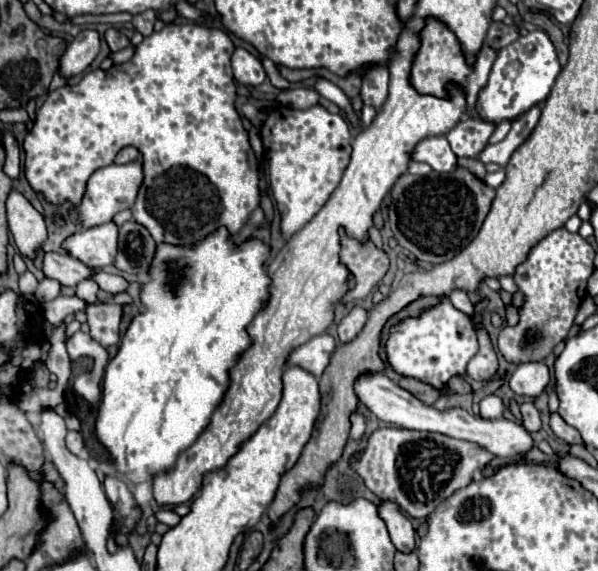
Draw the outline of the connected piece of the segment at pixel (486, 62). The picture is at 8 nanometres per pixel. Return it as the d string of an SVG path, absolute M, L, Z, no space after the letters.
M432 17L426 19L422 31L418 33L418 39L420 39L420 47L412 59L412 69L410 69L412 87L416 91L420 91L420 95L436 95L438 99L448 99L446 85L462 87L462 91L466 95L466 115L476 117L474 105L478 103L480 87L484 87L484 83L488 83L488 71L492 69L492 59L496 59L498 49L492 49L488 43L484 43L476 55L474 65L470 65L466 61L466 55L460 47L460 41L456 39L456 35L442 21L432 19Z

